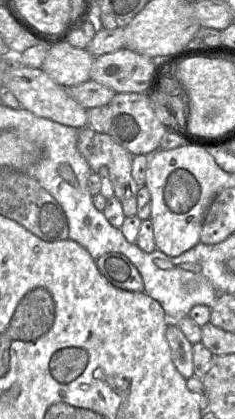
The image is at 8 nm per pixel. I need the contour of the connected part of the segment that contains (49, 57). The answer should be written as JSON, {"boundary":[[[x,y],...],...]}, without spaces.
{"boundary":[[[68,42],[47,47],[41,69],[63,87],[72,87],[90,80],[95,57],[86,49],[75,48]]]}

